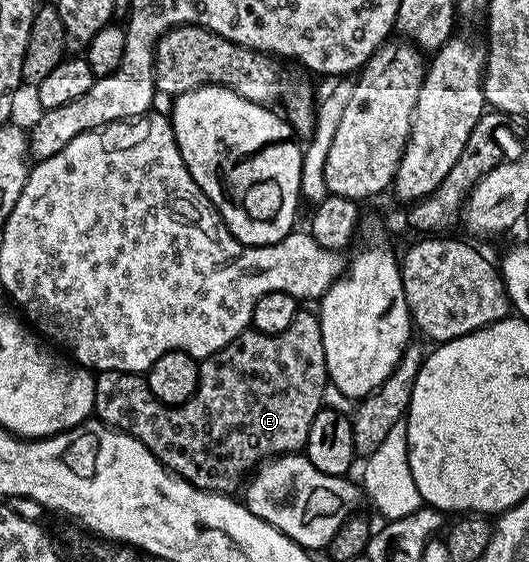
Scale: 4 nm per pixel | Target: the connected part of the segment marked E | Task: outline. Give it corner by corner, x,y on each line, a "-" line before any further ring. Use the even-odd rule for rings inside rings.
300,309
293,317
293,325
289,325
285,333
270,335
248,329
229,341
229,345
202,360
195,395
180,407
168,407
153,397
142,374
133,371
98,372
95,375
94,414
100,423
141,440
149,453
153,453
159,464
172,475
179,475
186,483
200,487
202,491
231,493
239,482
242,484
248,478
252,469
258,468
261,461
299,453
306,448
309,425
313,425
313,417
317,417
325,405
323,395
328,386
319,316
314,310

